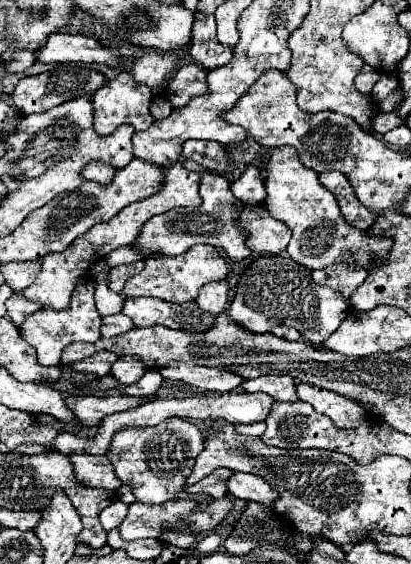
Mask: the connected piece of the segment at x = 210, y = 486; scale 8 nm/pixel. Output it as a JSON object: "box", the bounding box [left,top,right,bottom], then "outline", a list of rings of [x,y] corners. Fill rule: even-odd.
{"box":[193,469,233,499],"outline":[[[215,469],[211,473],[211,477],[205,477],[203,481],[195,483],[193,493],[199,493],[199,495],[205,493],[205,495],[211,495],[215,499],[221,499],[227,493],[227,485],[225,485],[227,477],[225,475],[233,475],[233,471],[229,471],[229,469]],[[213,475],[217,475],[217,477],[213,479]]]}

